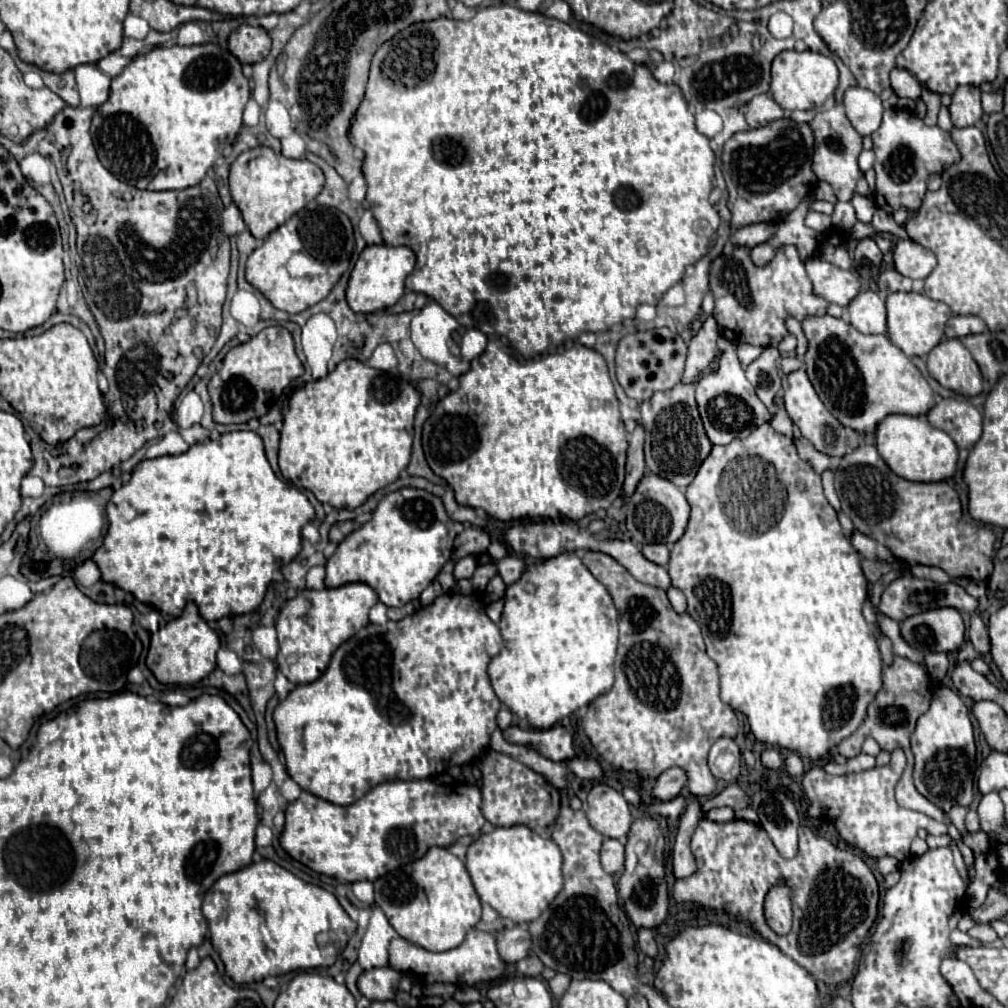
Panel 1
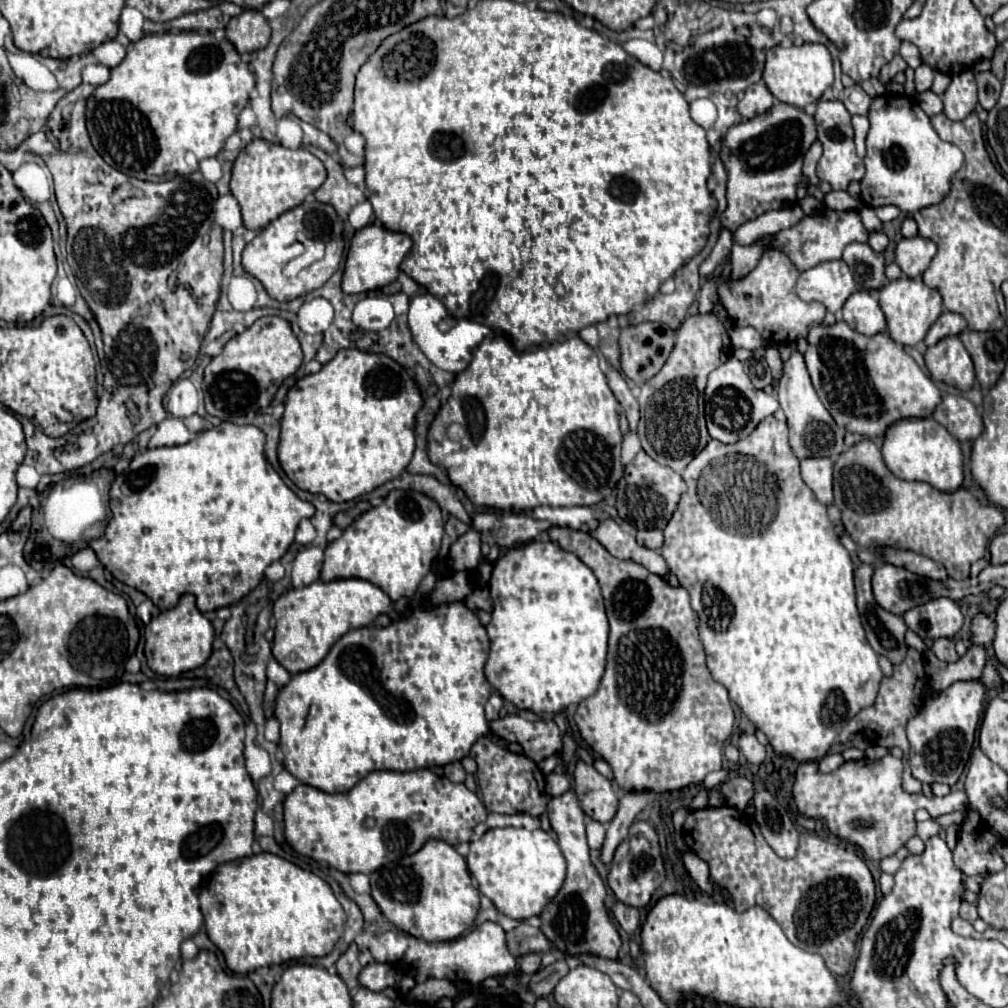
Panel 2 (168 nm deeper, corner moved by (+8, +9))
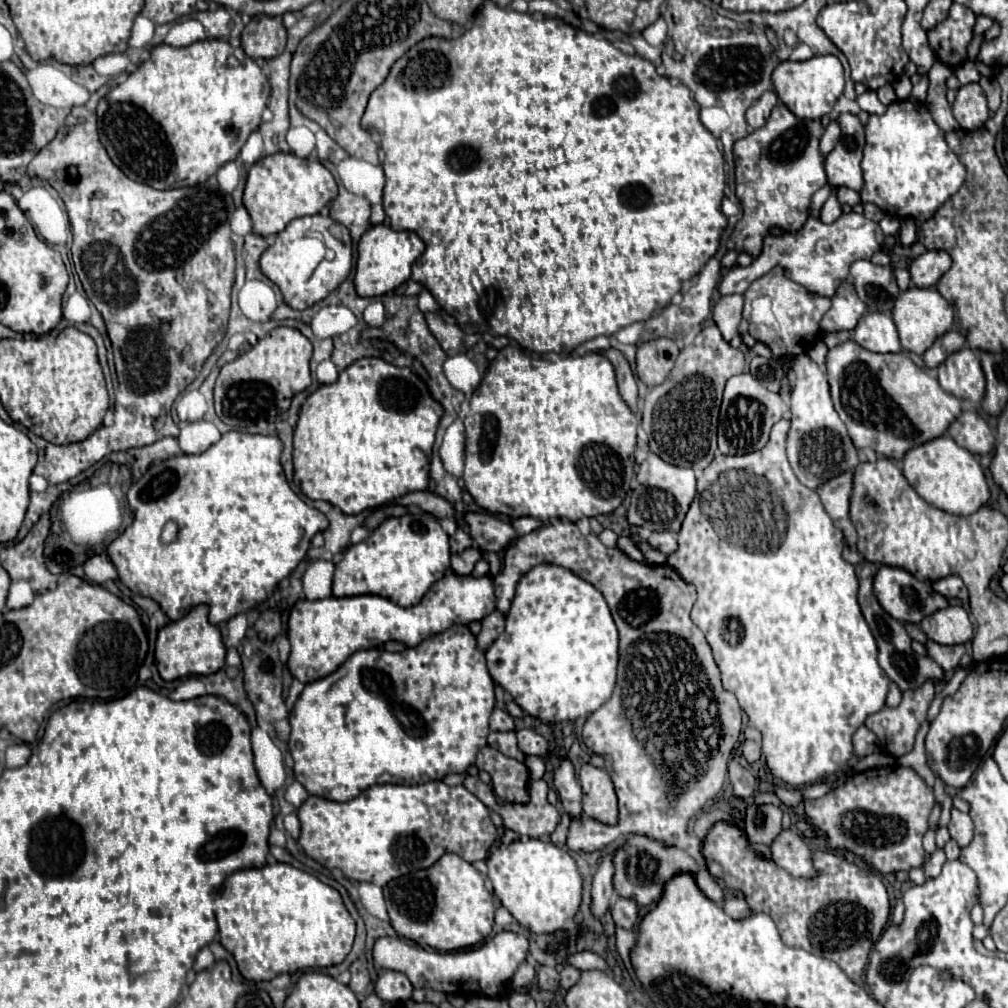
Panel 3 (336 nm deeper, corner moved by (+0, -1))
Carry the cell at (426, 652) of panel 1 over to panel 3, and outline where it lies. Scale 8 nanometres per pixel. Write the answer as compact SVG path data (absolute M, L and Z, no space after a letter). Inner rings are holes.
M455 624L455 626L447 628L445 632L429 636L415 648L405 648L403 652L385 652L385 650L377 650L377 648L359 650L359 652L351 654L333 674L329 674L321 680L309 682L289 714L289 722L291 722L289 750L295 760L295 778L305 788L299 782L293 782L285 792L285 800L289 804L293 804L295 808L299 808L307 800L309 794L315 794L315 796L321 796L327 800L335 800L335 802L347 802L347 800L353 800L357 794L361 794L367 786L373 786L373 784L389 782L389 784L413 786L413 784L421 784L421 782L429 782L429 780L443 780L447 774L463 774L469 766L473 766L477 752L487 744L487 736L491 732L489 716L491 716L493 708L495 708L495 682L489 676L485 654L477 648L477 638L471 634L469 626L465 626L465 624Z

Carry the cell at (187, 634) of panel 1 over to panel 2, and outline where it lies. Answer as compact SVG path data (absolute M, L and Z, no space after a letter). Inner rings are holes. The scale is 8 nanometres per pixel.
M185 594L181 596L179 604L171 610L161 612L153 618L145 630L145 658L153 672L161 676L179 676L187 670L195 670L207 662L213 650L213 626L195 606L195 596Z

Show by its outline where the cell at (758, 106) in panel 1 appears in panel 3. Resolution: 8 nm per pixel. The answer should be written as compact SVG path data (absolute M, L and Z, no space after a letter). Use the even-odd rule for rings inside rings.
M767 90L767 92L747 110L747 124L749 124L749 128L751 128L751 130L761 128L761 126L767 122L771 110L777 106L777 102L779 102L777 94L775 94L773 90Z

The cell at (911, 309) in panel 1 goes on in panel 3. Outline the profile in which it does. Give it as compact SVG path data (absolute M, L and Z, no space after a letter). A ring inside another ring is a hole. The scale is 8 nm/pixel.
M911 286L909 290L897 296L895 308L891 314L893 314L893 322L901 338L901 348L907 352L915 352L915 354L923 354L941 334L953 328L953 306L935 288Z

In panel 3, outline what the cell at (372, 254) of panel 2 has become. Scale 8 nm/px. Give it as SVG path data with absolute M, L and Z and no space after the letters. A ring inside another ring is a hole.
M379 224L369 228L357 246L357 266L355 266L355 290L361 298L373 298L373 296L383 296L393 290L397 290L401 284L405 284L411 276L411 266L413 262L423 254L425 244L421 238L413 232L397 232L389 228L387 224Z

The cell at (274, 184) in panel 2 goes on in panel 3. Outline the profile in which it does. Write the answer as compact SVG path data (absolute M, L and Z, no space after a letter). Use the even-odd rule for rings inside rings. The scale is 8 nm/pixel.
M277 152L261 158L249 168L243 204L253 220L253 232L259 236L271 236L285 230L295 218L317 214L335 196L335 178L319 160L301 160L295 154Z

